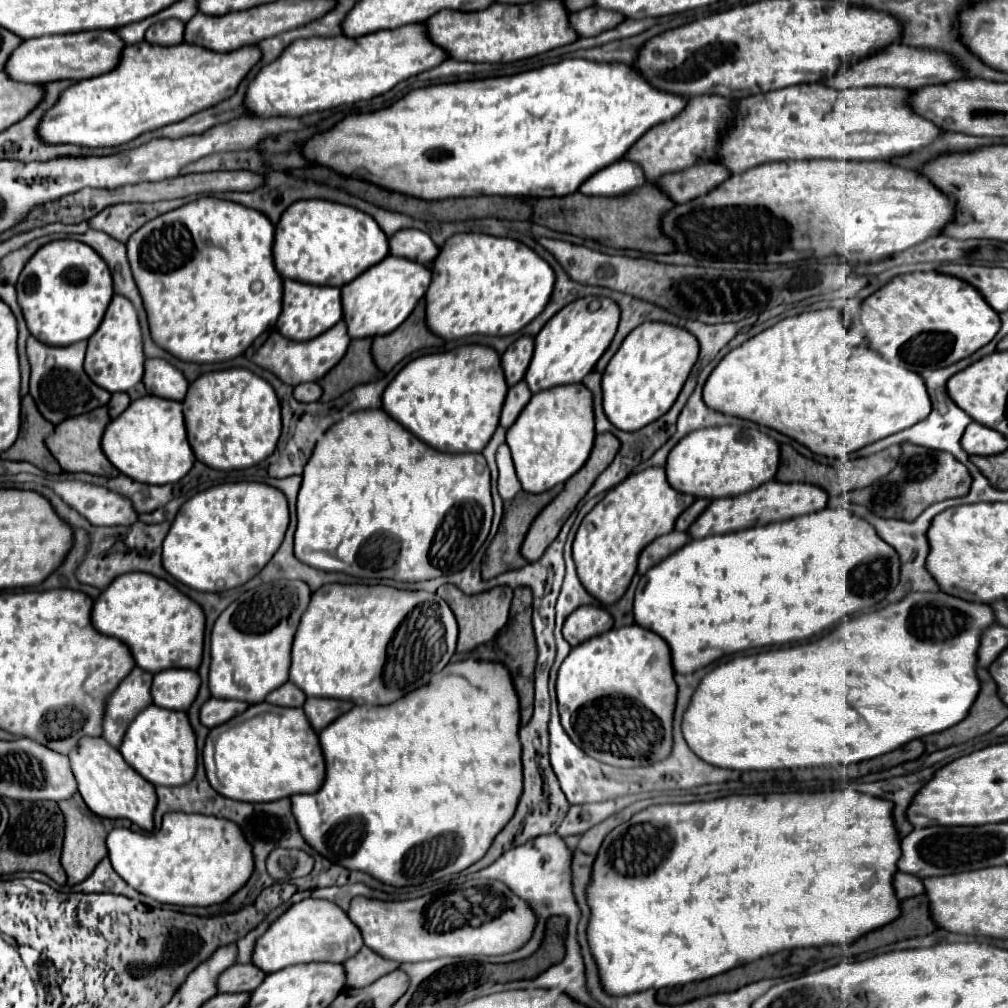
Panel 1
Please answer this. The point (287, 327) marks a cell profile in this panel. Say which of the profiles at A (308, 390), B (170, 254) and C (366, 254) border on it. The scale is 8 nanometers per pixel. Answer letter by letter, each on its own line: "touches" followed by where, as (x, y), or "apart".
A: apart
B: touches (281, 303)
C: touches (311, 284)

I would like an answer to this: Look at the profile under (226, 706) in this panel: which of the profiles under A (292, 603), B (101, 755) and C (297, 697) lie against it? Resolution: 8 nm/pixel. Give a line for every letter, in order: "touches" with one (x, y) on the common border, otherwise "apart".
A: touches (231, 699)
B: apart
C: apart

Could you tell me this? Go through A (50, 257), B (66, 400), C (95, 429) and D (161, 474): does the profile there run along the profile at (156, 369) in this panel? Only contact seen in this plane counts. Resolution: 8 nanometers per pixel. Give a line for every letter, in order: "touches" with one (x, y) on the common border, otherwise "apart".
A: apart
B: apart
C: apart
D: touches (164, 398)

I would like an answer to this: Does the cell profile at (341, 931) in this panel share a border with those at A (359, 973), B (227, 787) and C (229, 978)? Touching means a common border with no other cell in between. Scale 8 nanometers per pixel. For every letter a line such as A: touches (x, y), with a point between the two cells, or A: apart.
A: touches (354, 955)
B: apart
C: touches (258, 967)

